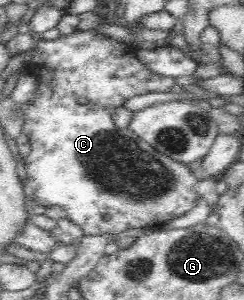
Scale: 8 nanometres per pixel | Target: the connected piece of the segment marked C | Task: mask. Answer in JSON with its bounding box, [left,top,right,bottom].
[17,30,202,236]

